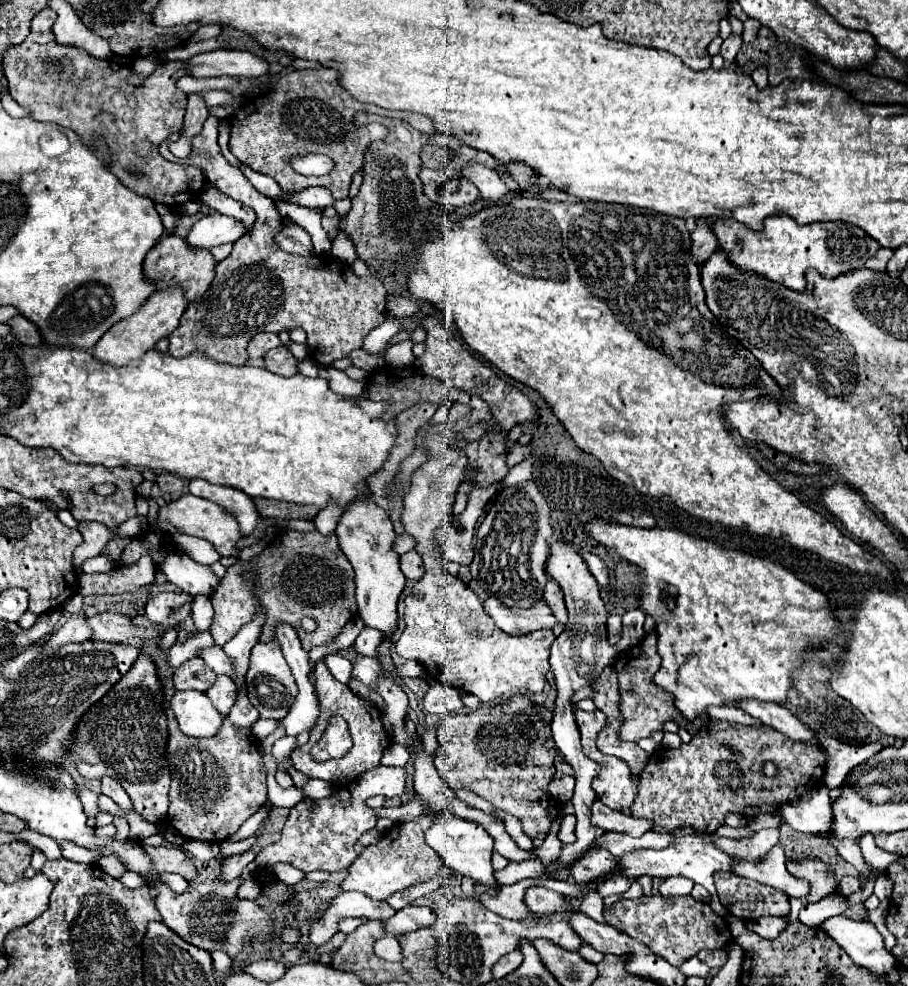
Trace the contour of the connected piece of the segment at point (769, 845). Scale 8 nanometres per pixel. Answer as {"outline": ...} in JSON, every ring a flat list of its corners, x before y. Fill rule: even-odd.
{"outline":[[761,829,755,831,751,837,729,839,721,835,711,835,711,841,717,849,731,853,731,855,747,855,753,861,761,861,779,841,779,829]]}

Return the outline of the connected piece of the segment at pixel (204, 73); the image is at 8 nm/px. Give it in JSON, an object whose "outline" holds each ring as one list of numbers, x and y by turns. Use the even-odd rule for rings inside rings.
{"outline":[[219,49,211,53,201,53,191,57,189,71,195,77,215,77,215,75,235,75,245,79,259,79,269,73,269,63,249,51]]}

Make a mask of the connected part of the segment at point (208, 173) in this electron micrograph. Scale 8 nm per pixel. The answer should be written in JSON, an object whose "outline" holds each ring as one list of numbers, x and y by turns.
{"outline":[[209,115,203,125,203,131,193,139,193,157,187,157,185,161,179,161,169,153,169,143,179,141,179,135,169,135,159,145,159,153,167,161,199,165,203,169,205,177,215,185,219,183,219,189,223,189,225,195,233,197,235,201,241,201,247,207,253,207,253,211,257,213,257,219,255,219,253,229,233,243,231,255,227,259,223,259,221,263,217,263,217,275,215,275,209,291,205,293,205,297,201,297,199,301,195,301,187,307,187,311,181,317,179,327,169,335,169,351,167,353,173,357,185,357,191,351,203,351,209,357,213,357,215,361,243,365,247,361,247,343,251,341,251,337,255,337,255,333,265,333,265,331,281,333,281,331,291,331,295,327,299,327,307,333,309,357,313,361,317,361,319,365,331,365,333,361,347,357,353,349,361,349,365,335,385,319,387,293,385,293,383,283,377,279,369,279,369,281,359,279,347,265,341,265,331,255,327,255,327,259,323,259,323,257,305,259,305,257,297,257,297,255,291,255,291,253,279,249,275,245,275,235,285,227,285,223,283,223,283,217,279,215,279,211,275,209,275,201,265,197,263,193,259,193,239,169,231,167,225,161,225,157,219,153,219,145,217,145,217,127,219,127,219,117]]}

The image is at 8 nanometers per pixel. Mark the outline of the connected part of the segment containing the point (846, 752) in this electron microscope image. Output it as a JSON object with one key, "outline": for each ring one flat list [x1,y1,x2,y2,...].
{"outline":[[817,733,819,741,825,741,825,749,829,751,829,761,827,761,827,769,825,769,825,785,829,789,843,785,843,779,847,777,847,773,859,765,863,759,873,757,877,751,881,751,881,743,869,743,869,745,849,745,849,743,841,743,837,739,825,739,821,733]]}

